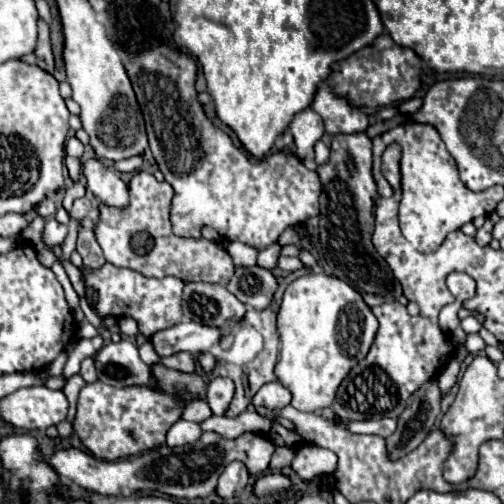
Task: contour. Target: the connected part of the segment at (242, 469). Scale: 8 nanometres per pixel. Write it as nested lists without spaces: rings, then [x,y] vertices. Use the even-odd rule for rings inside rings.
[[[234,460],[234,462],[228,464],[228,466],[224,468],[224,472],[220,474],[218,488],[216,488],[218,496],[222,496],[222,498],[226,498],[226,500],[238,496],[238,494],[246,488],[248,478],[250,478],[248,468],[246,468],[244,464],[240,464],[238,460]]]

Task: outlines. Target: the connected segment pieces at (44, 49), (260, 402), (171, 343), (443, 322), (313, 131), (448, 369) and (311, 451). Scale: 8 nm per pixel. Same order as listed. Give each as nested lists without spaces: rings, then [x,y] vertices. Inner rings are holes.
[[[40,18],[38,20],[38,44],[36,50],[28,56],[24,56],[22,60],[28,60],[40,68],[44,68],[46,72],[54,72],[54,58],[52,58],[52,48],[50,48],[50,34],[48,34],[48,24]]]
[[[270,382],[270,384],[264,384],[252,398],[252,404],[258,408],[258,406],[264,406],[264,408],[270,408],[270,410],[282,410],[290,404],[292,400],[292,394],[280,384],[280,382]]]
[[[180,322],[168,330],[156,332],[150,338],[150,342],[152,346],[156,346],[158,356],[172,356],[178,352],[190,354],[206,352],[218,342],[218,338],[220,338],[218,328],[202,326],[196,322]]]
[[[454,302],[454,304],[448,304],[440,310],[440,328],[446,332],[446,334],[452,334],[458,326],[460,326],[460,320],[458,320],[458,310],[460,310],[460,304]]]
[[[306,108],[304,112],[300,112],[292,120],[290,134],[294,136],[294,148],[296,148],[294,152],[296,152],[296,156],[304,162],[304,165],[309,170],[316,171],[318,165],[314,159],[314,144],[324,134],[322,118],[312,108]]]
[[[450,358],[450,360],[444,364],[444,368],[440,370],[440,374],[438,374],[438,384],[440,384],[440,394],[442,394],[442,396],[446,396],[446,394],[450,392],[448,388],[452,388],[452,386],[456,384],[458,370],[460,370],[460,364],[458,364],[456,358]]]
[[[302,444],[296,448],[296,458],[292,462],[294,472],[298,472],[300,478],[312,480],[316,474],[332,474],[336,468],[336,454],[328,452],[320,446]]]

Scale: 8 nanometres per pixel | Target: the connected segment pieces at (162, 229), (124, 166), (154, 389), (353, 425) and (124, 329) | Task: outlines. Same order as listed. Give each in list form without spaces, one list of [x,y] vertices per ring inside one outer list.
[[[140,170],[132,176],[128,190],[128,208],[102,204],[94,222],[94,236],[110,264],[136,270],[148,278],[176,276],[182,282],[216,282],[226,286],[234,274],[230,254],[206,238],[182,238],[172,232],[170,208],[174,192],[166,180],[158,182],[150,172]]]
[[[136,154],[136,156],[130,156],[130,158],[126,158],[126,160],[116,162],[114,168],[116,168],[118,172],[136,172],[136,170],[140,170],[142,162],[144,162],[144,156],[142,156],[142,154]]]
[[[152,364],[150,372],[156,386],[114,388],[96,380],[80,390],[78,412],[72,426],[82,446],[88,448],[94,458],[116,462],[164,446],[168,428],[182,418],[184,404],[206,396],[206,380],[196,372],[176,372],[164,368],[164,364]]]
[[[384,418],[384,420],[366,420],[366,422],[346,422],[346,428],[354,434],[378,434],[382,438],[388,438],[396,430],[396,420]]]
[[[124,316],[118,320],[118,326],[120,326],[120,332],[126,334],[126,336],[136,336],[138,334],[138,324],[136,320],[132,320],[130,316]]]

